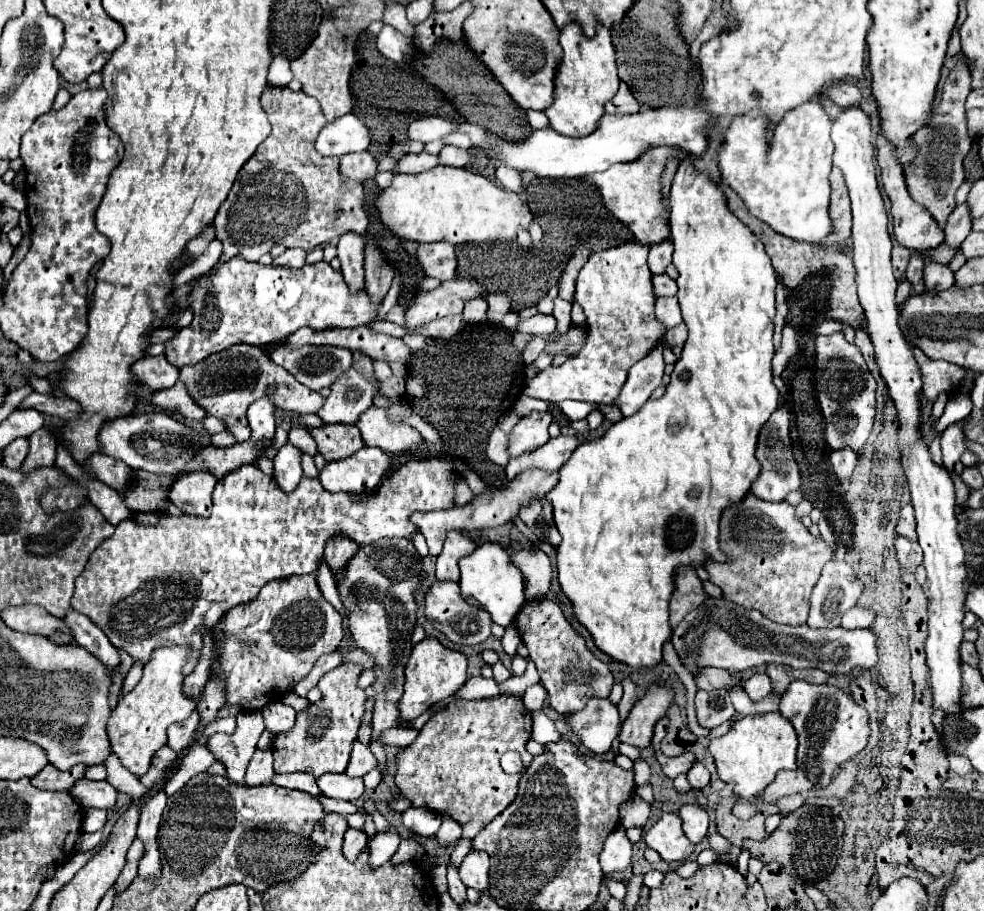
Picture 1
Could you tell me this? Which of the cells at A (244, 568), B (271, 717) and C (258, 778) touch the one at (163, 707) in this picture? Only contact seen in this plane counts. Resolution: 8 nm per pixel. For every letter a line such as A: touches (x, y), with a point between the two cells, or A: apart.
A: touches (172, 645)
B: apart
C: apart

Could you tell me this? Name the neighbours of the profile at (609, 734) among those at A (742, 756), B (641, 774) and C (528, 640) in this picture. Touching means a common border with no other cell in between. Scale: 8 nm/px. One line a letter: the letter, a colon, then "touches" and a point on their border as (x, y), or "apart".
A: apart
B: apart
C: touches (585, 704)

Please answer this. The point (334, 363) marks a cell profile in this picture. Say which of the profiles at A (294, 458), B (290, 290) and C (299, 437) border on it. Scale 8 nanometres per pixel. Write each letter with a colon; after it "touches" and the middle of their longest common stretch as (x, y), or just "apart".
A: apart
B: touches (276, 343)
C: apart

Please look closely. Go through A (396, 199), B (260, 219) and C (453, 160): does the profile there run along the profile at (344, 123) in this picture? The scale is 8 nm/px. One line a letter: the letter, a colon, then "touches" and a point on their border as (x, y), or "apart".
A: apart
B: touches (319, 152)
C: apart

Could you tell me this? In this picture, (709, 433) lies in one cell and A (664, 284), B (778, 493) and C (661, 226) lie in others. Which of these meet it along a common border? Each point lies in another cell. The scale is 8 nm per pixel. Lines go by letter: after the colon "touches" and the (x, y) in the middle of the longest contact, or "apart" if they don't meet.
A: touches (677, 287)
B: touches (756, 449)
C: touches (669, 226)

